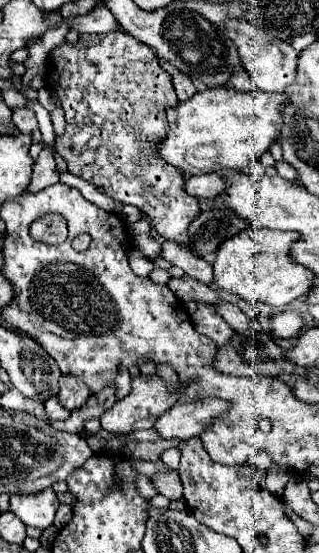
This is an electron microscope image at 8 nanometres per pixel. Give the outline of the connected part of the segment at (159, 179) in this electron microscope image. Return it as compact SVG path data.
M115 31L109 35L79 35L79 41L73 45L61 43L49 53L49 67L51 75L45 75L45 85L59 97L67 121L67 133L55 143L57 153L67 161L67 169L103 187L111 199L139 207L159 235L185 245L189 221L199 215L199 199L185 193L183 171L169 165L157 151L157 145L163 143L169 131L167 109L179 103L171 75L159 65L157 55L129 33Z

